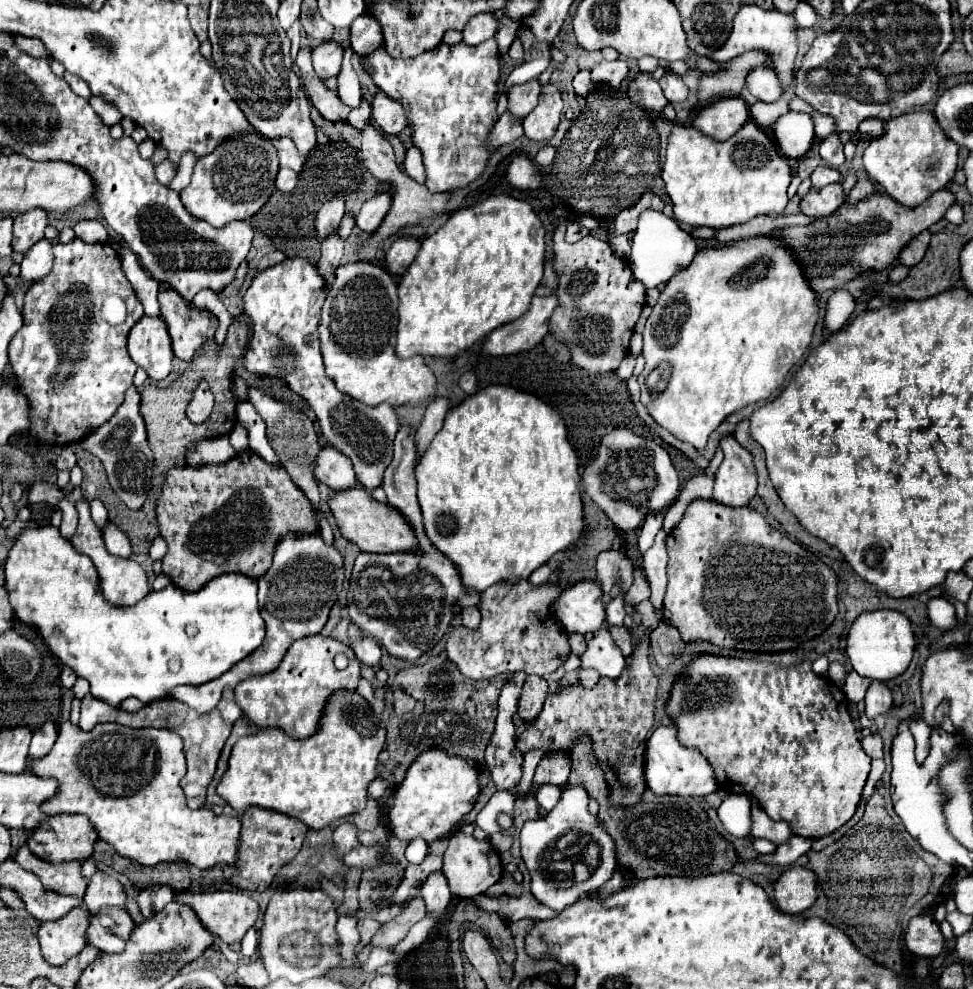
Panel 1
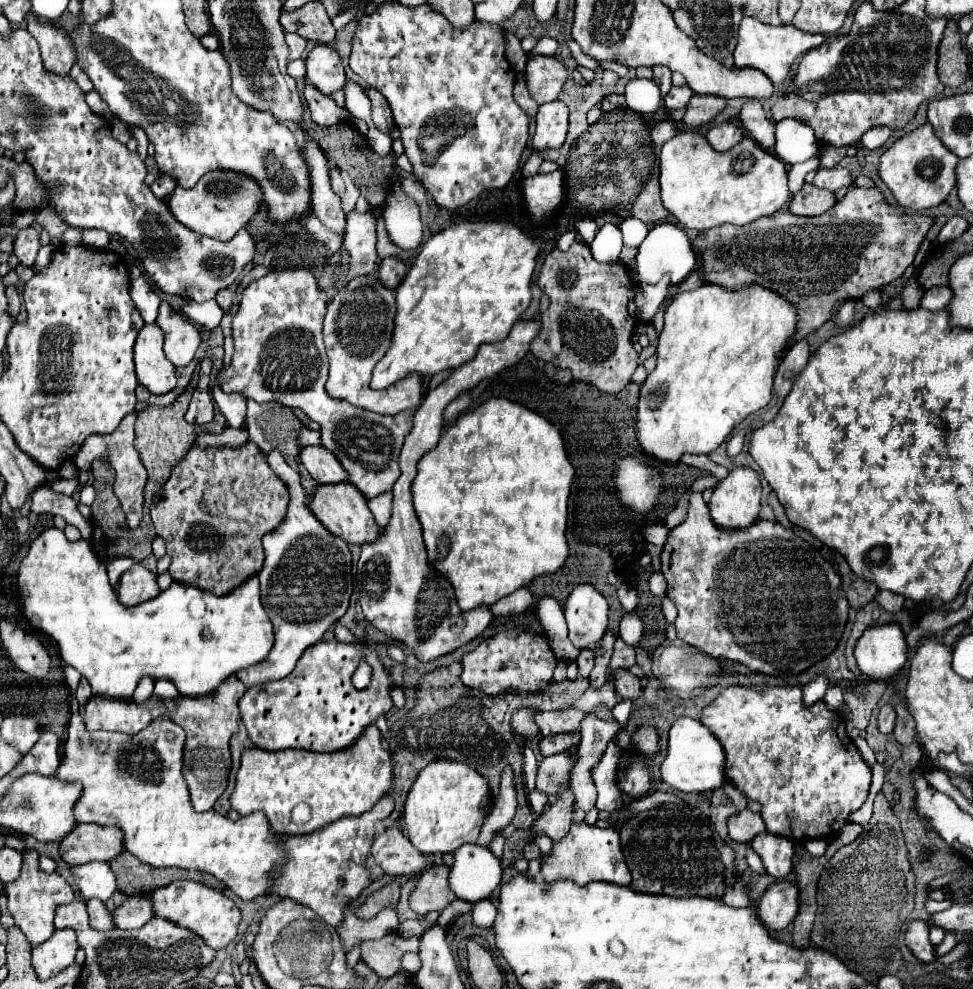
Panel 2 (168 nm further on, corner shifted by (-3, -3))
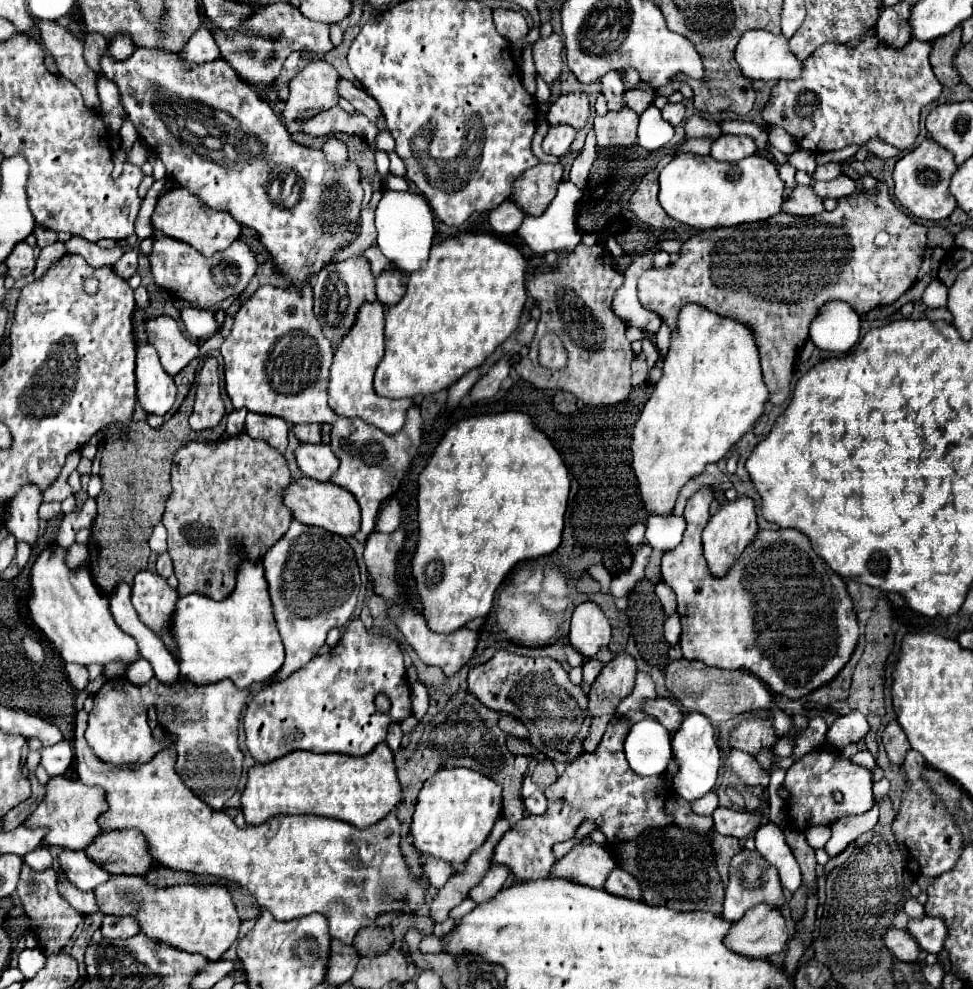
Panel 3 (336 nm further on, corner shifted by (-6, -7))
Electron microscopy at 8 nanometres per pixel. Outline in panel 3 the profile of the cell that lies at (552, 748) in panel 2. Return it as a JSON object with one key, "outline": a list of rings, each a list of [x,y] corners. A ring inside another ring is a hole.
{"outline":[[[619,653],[611,663],[607,663],[601,675],[595,679],[589,691],[589,711],[593,713],[591,731],[585,739],[585,751],[595,751],[605,727],[617,715],[617,705],[631,695],[635,687],[637,665],[635,659],[627,653]]]}

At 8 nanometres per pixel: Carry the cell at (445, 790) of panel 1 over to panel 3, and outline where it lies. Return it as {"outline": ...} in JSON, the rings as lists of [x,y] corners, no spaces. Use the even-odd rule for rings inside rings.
{"outline":[[[463,767],[437,771],[423,789],[413,813],[411,837],[413,845],[435,859],[463,865],[469,855],[479,849],[491,833],[495,821],[501,817],[501,787],[493,779]]]}

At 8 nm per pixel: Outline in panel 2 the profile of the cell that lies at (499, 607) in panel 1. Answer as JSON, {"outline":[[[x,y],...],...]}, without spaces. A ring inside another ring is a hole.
{"outline":[[[508,629],[500,631],[490,639],[484,639],[476,649],[468,651],[462,657],[462,683],[466,687],[482,689],[486,695],[498,695],[504,691],[516,693],[530,693],[530,691],[544,691],[544,687],[552,681],[552,673],[558,665],[554,651],[544,635],[532,633],[530,629]]]}

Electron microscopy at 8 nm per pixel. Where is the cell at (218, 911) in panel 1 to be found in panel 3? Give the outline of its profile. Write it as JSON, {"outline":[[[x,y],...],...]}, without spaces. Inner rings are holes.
{"outline":[[[111,875],[109,881],[95,887],[95,899],[103,915],[129,915],[139,923],[139,931],[157,943],[165,943],[187,953],[199,953],[211,961],[221,959],[239,933],[241,921],[233,897],[221,885],[157,887],[147,883],[145,877]]]}

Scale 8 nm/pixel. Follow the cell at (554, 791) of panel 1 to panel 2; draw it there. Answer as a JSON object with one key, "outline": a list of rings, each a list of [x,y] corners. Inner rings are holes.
{"outline":[[[532,791],[532,793],[528,793],[528,803],[530,803],[532,811],[536,811],[536,813],[540,815],[542,811],[546,811],[550,799],[548,799],[548,795],[542,793],[542,791]]]}

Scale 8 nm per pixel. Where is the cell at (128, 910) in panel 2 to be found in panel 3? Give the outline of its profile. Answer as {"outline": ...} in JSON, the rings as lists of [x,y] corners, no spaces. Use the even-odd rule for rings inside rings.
{"outline":[[[107,915],[101,925],[101,935],[105,939],[129,939],[137,933],[139,933],[139,925],[135,923],[135,919],[129,919],[129,917]]]}

